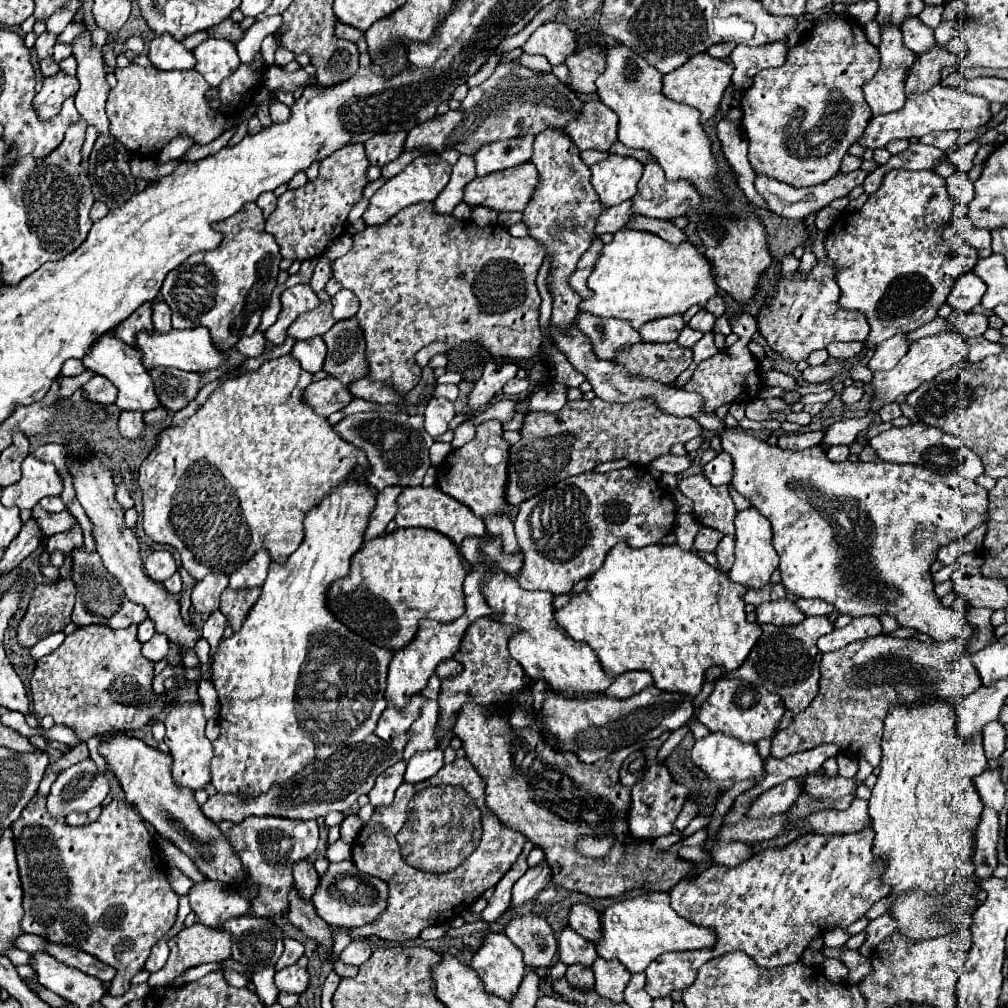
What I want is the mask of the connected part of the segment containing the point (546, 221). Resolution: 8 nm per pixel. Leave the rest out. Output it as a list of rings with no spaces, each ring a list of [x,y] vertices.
[[[548,128],[536,136],[532,164],[538,170],[538,186],[522,212],[522,222],[528,226],[528,234],[546,248],[546,256],[550,258],[548,288],[554,300],[552,326],[570,328],[570,324],[574,324],[578,316],[576,304],[582,298],[572,292],[568,278],[576,270],[582,254],[596,238],[594,226],[604,206],[590,184],[590,168],[582,162],[580,150],[572,144],[572,140],[568,140],[568,136],[564,136],[556,128]]]

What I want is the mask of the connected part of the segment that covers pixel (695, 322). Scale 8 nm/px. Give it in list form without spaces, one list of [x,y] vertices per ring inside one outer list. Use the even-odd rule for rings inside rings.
[[[702,308],[696,316],[692,316],[692,320],[688,322],[688,326],[690,326],[690,328],[694,328],[694,330],[700,330],[700,332],[710,332],[714,322],[716,322],[716,316]]]

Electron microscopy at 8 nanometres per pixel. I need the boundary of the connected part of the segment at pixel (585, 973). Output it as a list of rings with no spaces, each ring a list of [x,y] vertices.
[[[572,964],[572,966],[568,966],[566,978],[568,978],[568,982],[570,982],[576,990],[588,990],[588,988],[592,988],[592,984],[594,984],[594,972],[592,972],[592,968],[586,968],[586,966],[582,966],[582,964]]]

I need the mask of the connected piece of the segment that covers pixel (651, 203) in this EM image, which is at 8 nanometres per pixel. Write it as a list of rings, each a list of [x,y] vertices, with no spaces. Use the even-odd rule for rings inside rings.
[[[650,160],[644,164],[644,174],[638,182],[636,198],[632,200],[634,214],[672,220],[694,210],[698,204],[700,196],[690,180],[668,180],[658,162]]]

